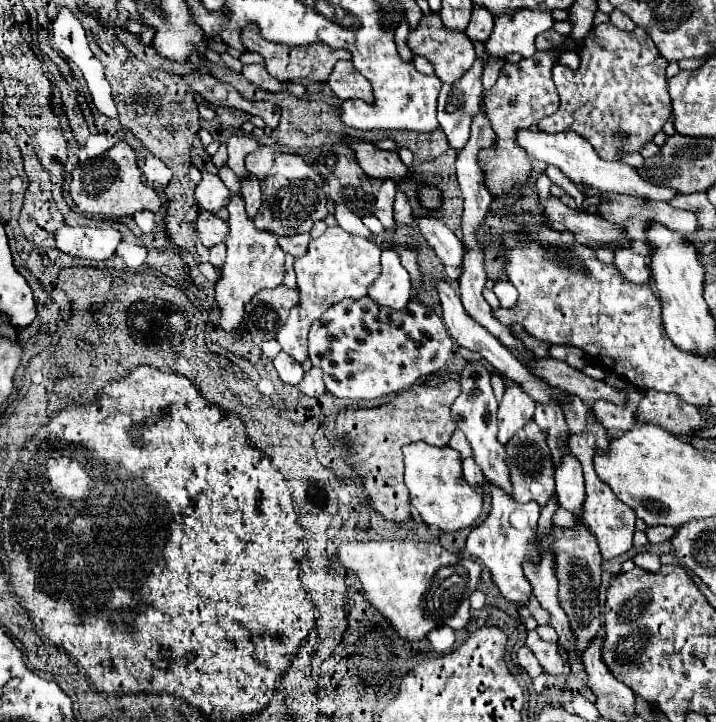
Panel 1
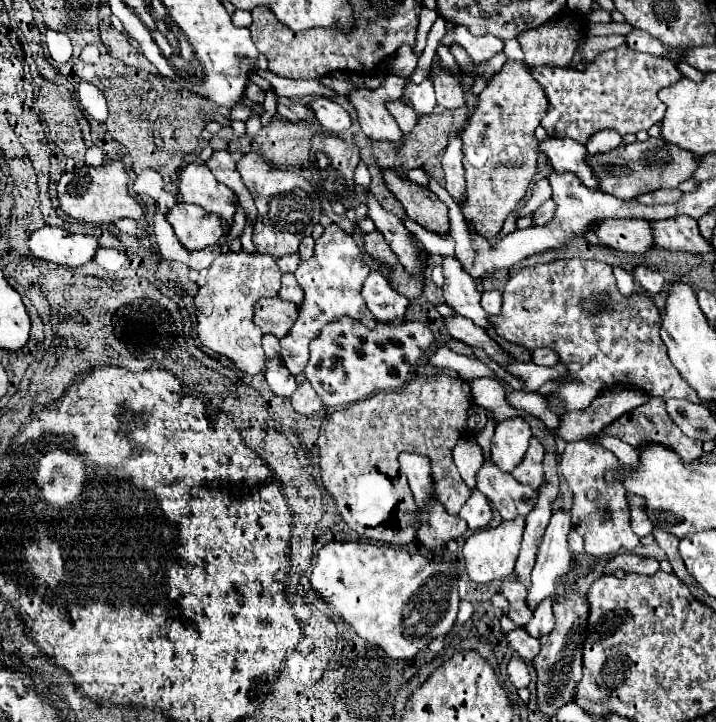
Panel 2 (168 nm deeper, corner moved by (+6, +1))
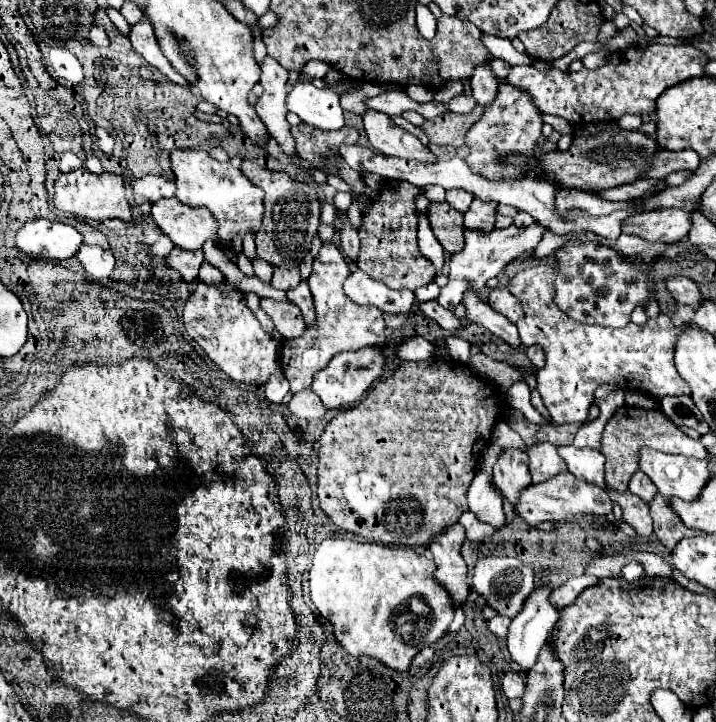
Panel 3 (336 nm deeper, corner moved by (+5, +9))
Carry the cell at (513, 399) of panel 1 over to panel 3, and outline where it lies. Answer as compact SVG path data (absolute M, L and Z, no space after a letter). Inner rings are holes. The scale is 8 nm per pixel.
M505 448L495 462L493 468L493 480L499 486L499 490L509 498L511 504L515 504L515 496L519 496L519 490L531 484L529 476L529 456L517 448Z

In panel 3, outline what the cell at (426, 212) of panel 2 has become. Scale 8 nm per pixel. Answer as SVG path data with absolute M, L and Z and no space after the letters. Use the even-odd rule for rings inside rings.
M431 202L427 208L427 218L431 228L441 242L441 246L453 254L463 248L463 216L451 204Z

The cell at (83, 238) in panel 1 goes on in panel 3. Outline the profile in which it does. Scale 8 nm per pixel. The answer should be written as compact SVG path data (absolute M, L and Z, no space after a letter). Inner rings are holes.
M41 218L21 228L17 232L15 244L19 250L35 256L51 256L49 252L57 250L57 260L65 260L79 252L83 236L69 224Z

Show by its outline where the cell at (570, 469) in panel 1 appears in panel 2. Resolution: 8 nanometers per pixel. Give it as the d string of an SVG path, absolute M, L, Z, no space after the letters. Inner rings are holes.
M562 510L554 512L546 528L544 540L538 550L538 558L532 570L532 586L526 596L526 604L534 610L544 598L550 598L564 576L570 572L572 550L568 546L568 532L572 530L570 516Z

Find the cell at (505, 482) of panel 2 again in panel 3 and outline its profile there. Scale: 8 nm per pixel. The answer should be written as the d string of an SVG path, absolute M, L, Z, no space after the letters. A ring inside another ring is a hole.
M559 474L551 480L545 480L541 484L529 484L519 492L519 500L515 502L515 514L519 514L527 524L537 526L539 522L557 522L557 520L571 520L571 516L579 514L591 514L593 518L605 516L611 512L613 502L607 494L607 490L587 484L583 480L577 480L573 474Z

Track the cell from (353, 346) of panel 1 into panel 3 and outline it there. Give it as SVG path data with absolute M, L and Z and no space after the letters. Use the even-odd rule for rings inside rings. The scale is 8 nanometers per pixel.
M365 346L355 352L337 352L331 362L319 370L313 376L311 390L323 400L323 404L329 410L339 410L339 408L351 408L355 402L361 400L361 396L367 392L367 388L381 378L387 372L387 362L383 356L383 348L379 346Z

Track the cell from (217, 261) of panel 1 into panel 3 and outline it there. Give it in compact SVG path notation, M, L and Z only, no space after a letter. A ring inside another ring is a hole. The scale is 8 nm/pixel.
M175 248L169 256L167 256L169 266L173 266L185 280L195 280L199 274L199 266L203 262L203 250L181 250Z

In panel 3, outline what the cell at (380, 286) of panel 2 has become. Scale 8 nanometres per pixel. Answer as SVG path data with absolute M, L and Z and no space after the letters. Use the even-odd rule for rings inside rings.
M361 270L351 272L351 276L343 284L343 290L351 300L355 300L355 304L369 304L385 314L407 314L415 302L413 292L391 290L383 282L373 280Z

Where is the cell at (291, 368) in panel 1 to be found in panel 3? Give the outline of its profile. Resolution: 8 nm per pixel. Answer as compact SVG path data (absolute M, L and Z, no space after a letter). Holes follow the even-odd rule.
M277 370L275 374L271 374L271 378L265 384L265 398L269 402L281 402L287 392L289 392L287 378L283 376L283 370Z

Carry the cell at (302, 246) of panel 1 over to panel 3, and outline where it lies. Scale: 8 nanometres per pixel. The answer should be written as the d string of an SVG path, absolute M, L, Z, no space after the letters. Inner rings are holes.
M277 266L275 272L273 272L271 286L279 288L279 290L287 290L287 288L295 286L299 280L301 280L299 266L293 266L293 268L281 268L281 266Z

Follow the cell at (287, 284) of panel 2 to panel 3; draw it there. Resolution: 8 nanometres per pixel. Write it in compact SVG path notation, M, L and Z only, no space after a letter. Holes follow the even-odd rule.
M301 280L299 286L285 290L285 294L293 304L297 304L301 308L305 322L313 324L315 322L315 310L313 310L313 298L311 298L311 290L307 286L307 280Z

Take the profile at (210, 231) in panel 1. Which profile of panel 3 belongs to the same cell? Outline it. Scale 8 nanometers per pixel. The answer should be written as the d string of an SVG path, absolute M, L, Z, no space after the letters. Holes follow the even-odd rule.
M163 198L153 204L151 218L179 248L197 250L207 240L217 240L219 222L207 208L191 208L177 198Z

